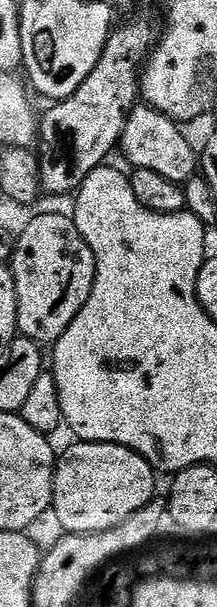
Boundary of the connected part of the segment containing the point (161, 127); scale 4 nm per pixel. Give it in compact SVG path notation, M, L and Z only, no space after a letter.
M144 103L134 104L130 110L123 127L119 152L129 160L133 169L146 169L147 171L155 171L158 175L163 175L163 179L171 179L178 183L188 183L192 181L199 173L199 153L191 147L191 143L187 143L187 139L183 139L181 127L173 118L163 115L157 109L151 109Z

